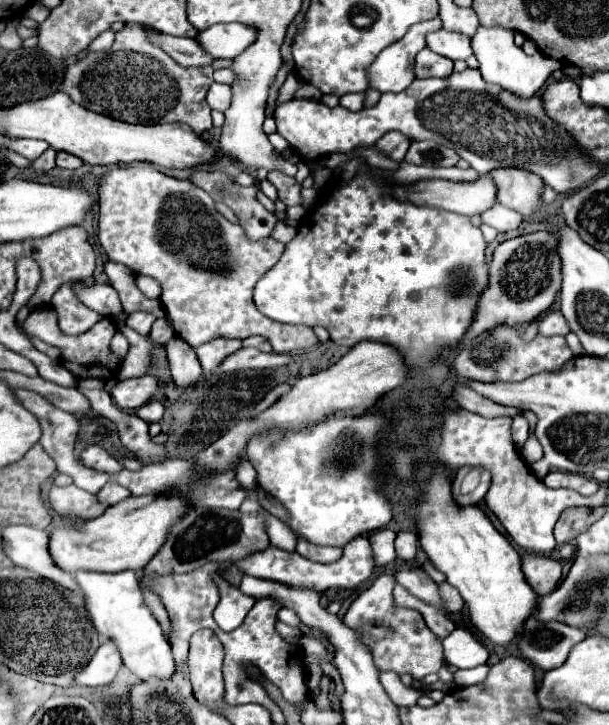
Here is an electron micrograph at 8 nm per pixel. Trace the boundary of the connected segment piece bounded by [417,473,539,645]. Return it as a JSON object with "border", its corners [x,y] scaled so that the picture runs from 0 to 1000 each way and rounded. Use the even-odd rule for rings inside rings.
{"border":[[[727,652],[704,655],[698,683],[691,686],[685,721],[688,721],[685,724],[688,752],[701,763],[701,771],[711,774],[714,782],[734,793],[734,801],[764,826],[773,859],[813,890],[836,890],[856,873],[859,857],[865,857],[882,843],[885,834],[882,818],[875,818],[875,810],[862,801],[862,793],[856,790],[856,768],[846,760],[846,754],[806,724],[806,719],[787,699],[754,702],[750,697],[744,697],[737,680],[737,661]]]}

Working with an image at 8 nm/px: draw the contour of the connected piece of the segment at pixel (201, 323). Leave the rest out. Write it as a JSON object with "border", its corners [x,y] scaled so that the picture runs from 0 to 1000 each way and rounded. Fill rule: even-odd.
{"border":[[[245,228],[228,230],[192,230],[176,236],[163,252],[163,332],[176,346],[182,360],[209,366],[225,379],[245,379],[264,390],[264,418],[274,437],[281,440],[287,459],[307,470],[314,479],[343,473],[356,465],[369,468],[402,468],[412,462],[435,465],[452,487],[478,487],[491,481],[511,481],[524,473],[511,451],[501,448],[465,448],[445,443],[422,429],[415,418],[419,390],[448,368],[465,352],[465,335],[435,327],[429,332],[412,332],[402,327],[396,310],[376,308],[356,288],[350,274],[314,250],[294,250],[278,241],[261,239]],[[287,346],[323,346],[323,354],[343,354],[343,374],[330,366],[317,366]]]}

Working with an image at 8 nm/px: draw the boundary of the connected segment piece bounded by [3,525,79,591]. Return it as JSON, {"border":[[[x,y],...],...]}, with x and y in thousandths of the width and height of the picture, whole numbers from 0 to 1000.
{"border":[[[15,724],[5,730],[5,757],[25,779],[51,785],[107,812],[130,812],[123,796],[103,785],[94,785],[90,774],[84,774],[80,732],[54,730],[48,724]]]}

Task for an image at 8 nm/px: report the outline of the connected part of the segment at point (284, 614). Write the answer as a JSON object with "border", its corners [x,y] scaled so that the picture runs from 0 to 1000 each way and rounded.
{"border":[[[463,837],[458,841],[455,847],[455,852],[456,855],[481,865],[489,865],[494,858],[488,847],[481,846],[481,841],[471,837]]]}

